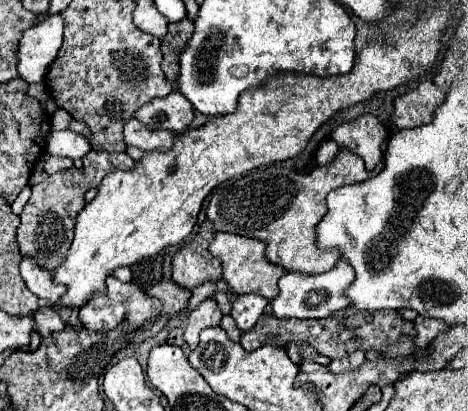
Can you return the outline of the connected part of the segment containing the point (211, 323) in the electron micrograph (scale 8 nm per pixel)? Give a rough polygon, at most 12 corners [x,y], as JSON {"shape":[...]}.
{"shape":[[214,297],[202,301],[188,317],[184,331],[188,349],[198,345],[202,329],[222,319]]}

